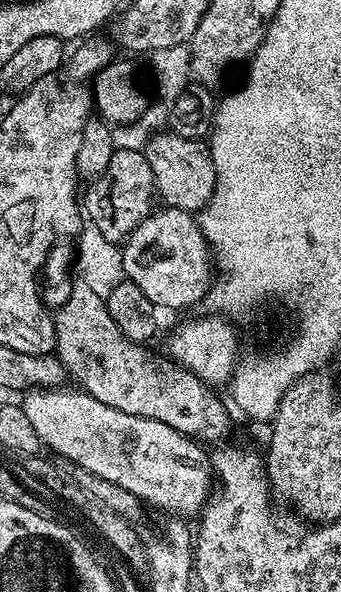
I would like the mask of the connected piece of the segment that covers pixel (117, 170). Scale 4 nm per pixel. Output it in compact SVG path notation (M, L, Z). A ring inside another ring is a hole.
M113 149L110 156L110 164L106 164L106 172L102 172L95 180L87 183L88 191L83 191L82 206L86 211L86 218L96 225L96 230L108 242L123 243L142 220L146 220L154 209L154 199L157 197L156 185L154 184L154 172L150 172L148 155L144 150Z

